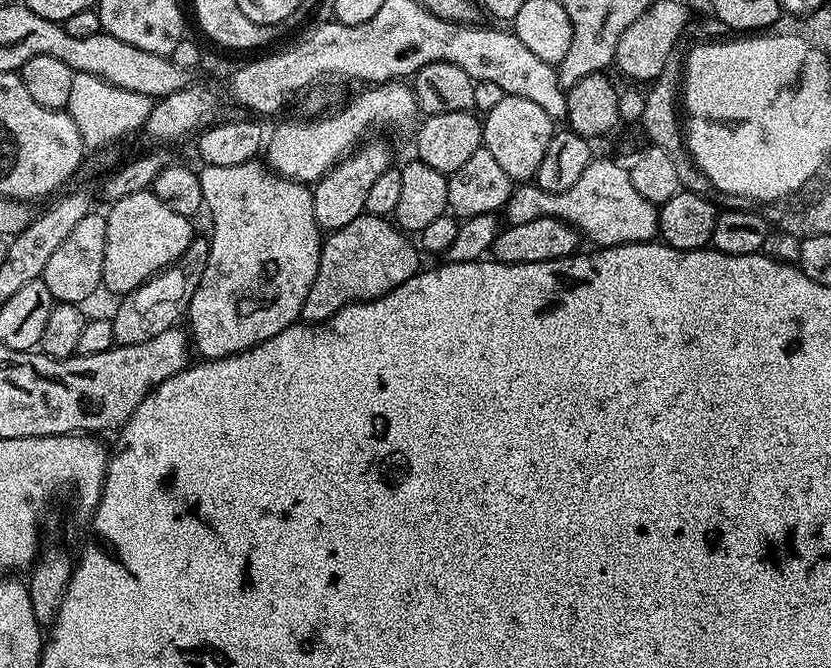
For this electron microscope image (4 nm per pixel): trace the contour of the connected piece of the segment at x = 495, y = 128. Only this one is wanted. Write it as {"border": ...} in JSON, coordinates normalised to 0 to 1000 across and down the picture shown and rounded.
{"border":[[[609,144],[594,165],[581,175],[582,213],[581,222],[594,231],[604,254],[614,260],[617,272],[635,272],[644,265],[645,254],[657,231],[657,219],[662,219],[662,207],[667,196],[667,183],[652,165],[652,159],[637,153],[634,147]]]}

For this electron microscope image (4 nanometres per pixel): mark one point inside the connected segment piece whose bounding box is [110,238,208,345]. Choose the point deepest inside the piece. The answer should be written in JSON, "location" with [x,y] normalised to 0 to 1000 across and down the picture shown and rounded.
{"location":[194,454]}

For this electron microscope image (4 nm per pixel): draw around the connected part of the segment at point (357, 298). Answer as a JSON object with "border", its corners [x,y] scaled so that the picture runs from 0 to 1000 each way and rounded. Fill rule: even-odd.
{"border":[[[442,320],[426,326],[426,332],[412,338],[406,347],[394,349],[385,368],[383,410],[378,410],[378,428],[373,428],[373,440],[368,440],[361,479],[395,479],[418,455],[452,449],[484,428],[484,422],[499,413],[508,401],[507,373],[491,359],[495,358],[471,328]]]}

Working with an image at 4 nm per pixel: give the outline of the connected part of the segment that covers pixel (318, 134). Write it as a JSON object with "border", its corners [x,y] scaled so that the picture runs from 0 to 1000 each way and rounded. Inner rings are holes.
{"border":[[[480,118],[449,124],[406,168],[396,166],[379,177],[366,177],[371,180],[347,180],[329,198],[326,193],[320,210],[321,250],[345,269],[375,278],[444,202],[443,192],[473,192],[477,198],[485,192],[495,193],[503,180],[501,141],[492,127],[490,132],[486,126],[490,124]]]}

